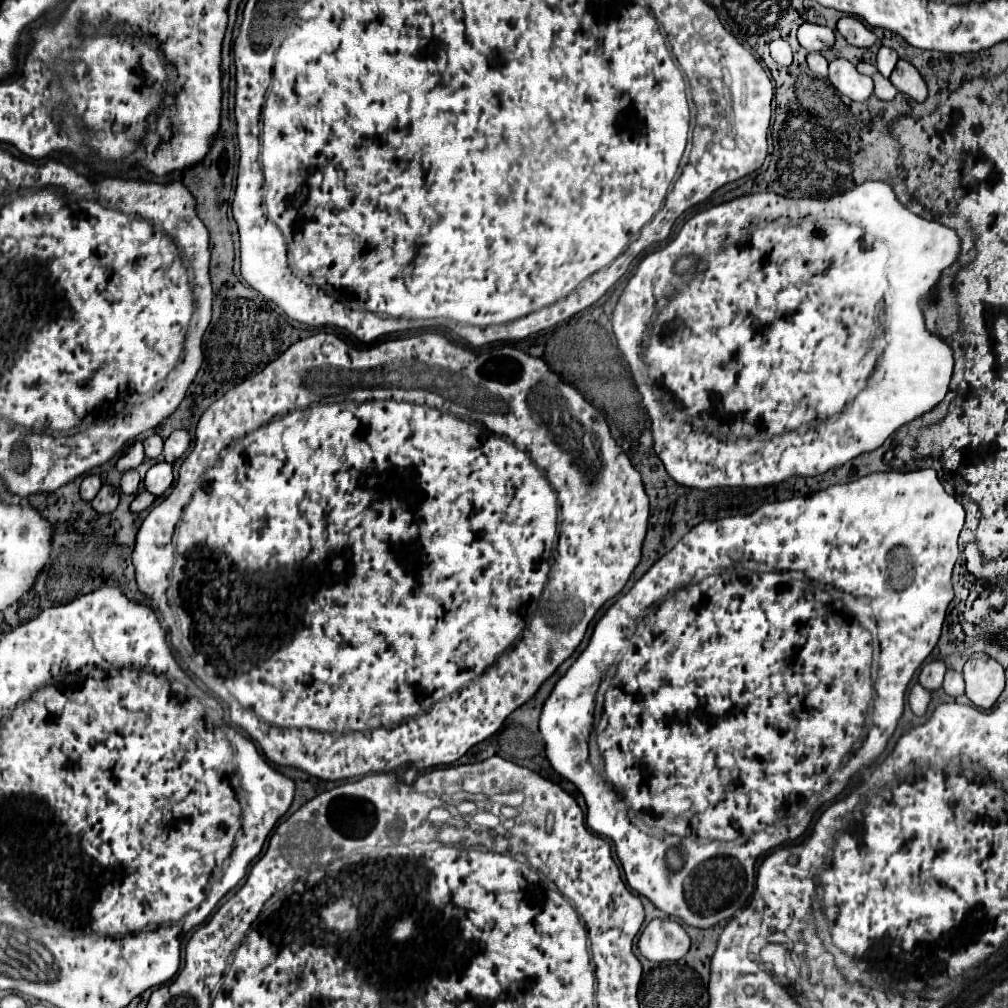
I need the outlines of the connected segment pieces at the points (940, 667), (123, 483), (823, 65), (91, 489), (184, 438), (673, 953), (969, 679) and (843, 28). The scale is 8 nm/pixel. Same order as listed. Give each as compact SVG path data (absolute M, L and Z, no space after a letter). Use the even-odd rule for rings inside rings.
M930 662L926 666L922 666L920 670L920 676L918 676L918 682L926 688L926 690L938 690L942 686L942 680L944 680L944 674L946 674L946 666L944 662Z
M136 470L124 472L124 476L120 480L120 490L124 494L134 494L138 488L140 488L140 476L138 476L138 472Z
M808 54L808 66L810 66L810 70L814 72L814 74L818 74L818 76L822 76L822 78L826 78L828 76L828 62L826 62L826 58L822 56L822 54Z
M86 476L84 480L82 480L82 486L80 486L80 496L82 496L82 500L92 500L96 494L98 494L98 490L100 490L100 478L98 476Z
M174 430L166 440L164 440L164 460L168 464L176 462L188 448L190 436L186 430Z
M652 920L638 938L638 950L652 962L676 962L690 950L690 936L676 920Z
M972 654L964 664L966 696L974 706L990 710L1004 690L1004 668L986 654Z
M842 16L838 20L838 32L846 38L848 44L858 48L870 48L878 40L876 34L854 16Z

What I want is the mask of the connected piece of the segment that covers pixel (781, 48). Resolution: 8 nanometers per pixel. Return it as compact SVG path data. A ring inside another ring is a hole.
M774 40L770 44L770 54L782 66L790 66L792 64L792 50L790 50L788 42L784 42L784 40Z

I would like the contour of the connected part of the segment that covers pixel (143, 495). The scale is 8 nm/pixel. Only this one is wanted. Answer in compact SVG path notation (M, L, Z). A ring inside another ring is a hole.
M140 490L140 492L136 492L136 496L134 496L132 504L130 504L130 512L138 514L138 512L146 510L154 500L156 500L156 496L152 496L152 494L146 492L146 490Z

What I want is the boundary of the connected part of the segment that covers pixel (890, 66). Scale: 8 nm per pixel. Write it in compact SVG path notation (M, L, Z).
M882 46L882 48L878 50L878 56L876 56L876 68L878 68L878 72L880 72L882 76L888 78L888 76L892 74L896 62L898 62L898 54L896 54L892 48Z

